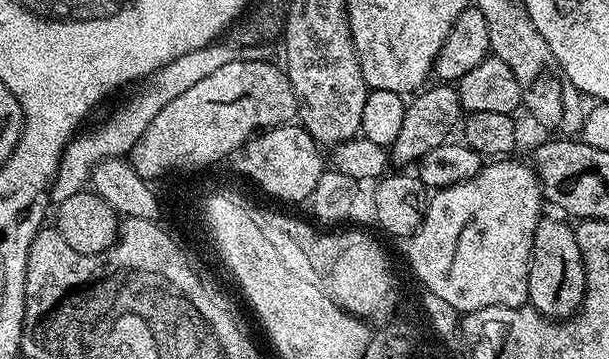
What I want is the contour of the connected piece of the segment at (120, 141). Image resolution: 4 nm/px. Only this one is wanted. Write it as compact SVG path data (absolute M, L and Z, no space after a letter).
M216 41L210 47L193 49L193 53L177 57L177 61L165 65L150 76L145 83L147 88L137 92L124 107L117 108L104 123L97 124L92 131L84 130L72 139L63 151L63 159L59 162L55 179L51 182L50 202L57 205L65 201L65 197L73 197L73 193L84 190L88 186L94 167L106 159L130 156L133 145L137 145L141 133L149 129L153 117L157 117L157 113L161 113L161 109L165 109L165 105L173 101L173 97L181 97L185 89L197 85L197 81L202 81L204 77L209 77L209 73L221 69L221 65L229 65L229 61L268 61L272 58L272 48L262 43L240 47L231 41L223 42Z

